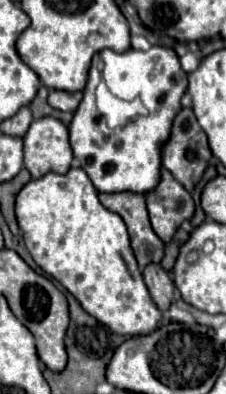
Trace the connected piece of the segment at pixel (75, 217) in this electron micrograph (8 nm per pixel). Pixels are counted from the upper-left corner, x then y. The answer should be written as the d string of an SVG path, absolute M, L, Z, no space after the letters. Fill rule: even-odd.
M70 168L66 174L48 172L42 178L30 180L16 196L16 218L26 248L34 262L46 274L56 278L82 304L82 308L90 316L94 316L114 334L120 336L146 336L160 326L162 312L154 304L142 280L142 272L130 248L126 224L124 220L120 220L120 216L116 216L116 212L110 212L100 204L98 192L82 168Z

